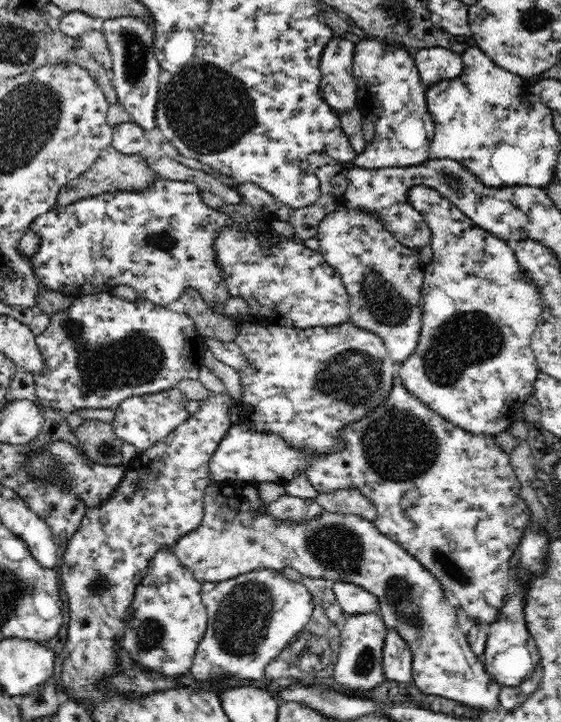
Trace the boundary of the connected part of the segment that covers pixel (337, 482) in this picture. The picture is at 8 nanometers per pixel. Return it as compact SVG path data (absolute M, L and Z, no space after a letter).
M396 380L395 386L392 387L392 392L388 396L388 400L378 404L372 410L372 416L368 416L368 420L362 420L360 424L356 424L356 428L352 428L352 432L348 432L348 452L336 452L336 454L320 454L320 456L309 456L305 452L293 450L284 442L284 439L274 434L260 434L258 431L251 430L249 424L236 423L230 428L224 438L219 442L218 448L212 453L209 462L209 478L213 481L246 481L256 482L276 482L276 484L285 484L289 478L293 476L293 472L298 469L306 469L306 475L310 479L310 483L315 489L320 492L334 492L334 490L342 490L342 488L357 488L360 494L363 494L368 500L374 503L377 510L377 518L374 520L376 529L380 530L386 537L394 540L400 547L408 550L412 557L420 561L435 578L441 583L443 590L449 597L461 606L466 612L466 616L475 622L485 622L492 624L500 613L501 605L504 604L505 596L512 590L511 583L512 572L511 560L512 554L516 552L516 544L522 537L523 529L526 521L531 516L530 508L526 502L520 498L520 482L516 479L514 468L510 465L510 455L496 444L492 435L472 435L468 431L460 430L454 423L450 423L448 419L436 414L430 407L424 406L420 399L415 398L401 386L400 380Z

